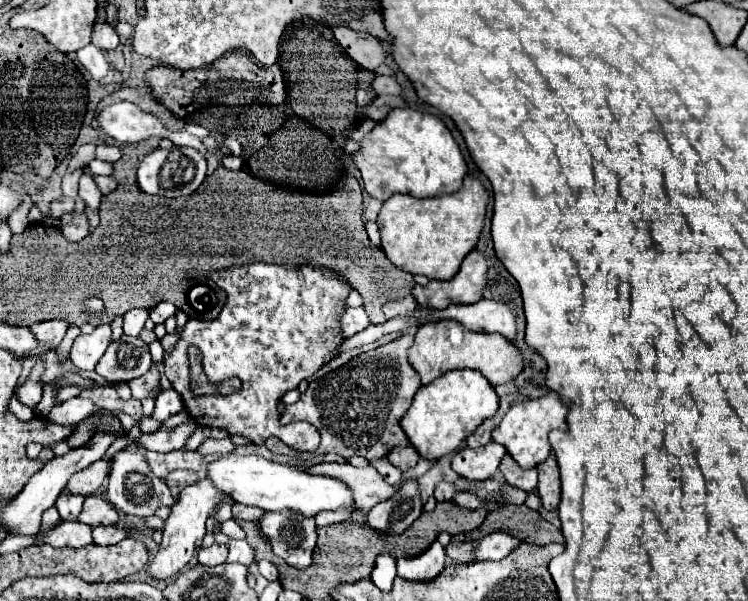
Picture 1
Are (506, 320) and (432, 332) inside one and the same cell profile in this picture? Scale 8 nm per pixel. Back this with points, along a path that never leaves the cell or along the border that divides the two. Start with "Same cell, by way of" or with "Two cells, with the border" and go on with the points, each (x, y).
Two cells, with the border (435, 321), (452, 319), (461, 323), (461, 325), (463, 327), (466, 327), (469, 331), (477, 333), (496, 333), (502, 335), (505, 339), (511, 341)

